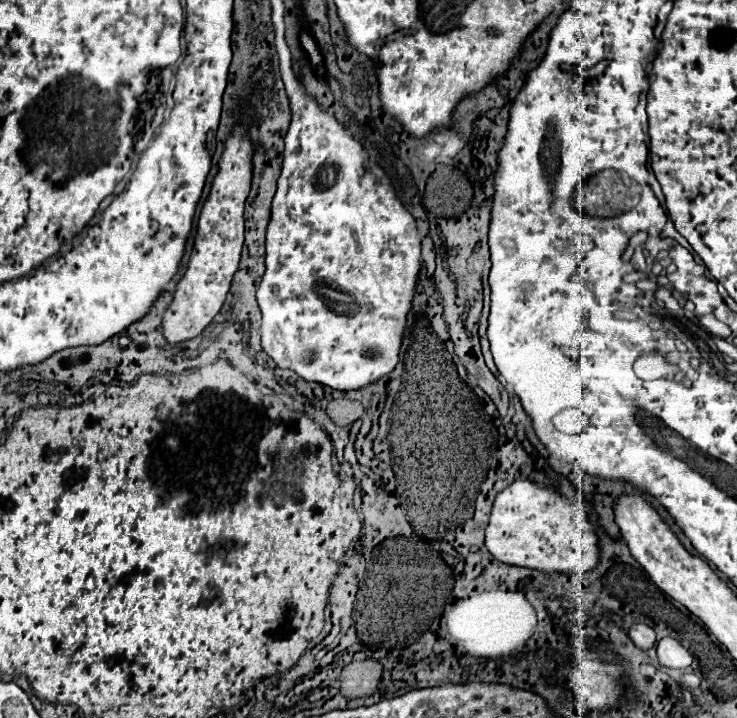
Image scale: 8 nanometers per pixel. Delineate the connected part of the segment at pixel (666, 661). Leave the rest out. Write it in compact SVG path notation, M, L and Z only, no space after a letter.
M664 637L657 644L657 656L660 666L672 669L686 669L693 657L676 639Z

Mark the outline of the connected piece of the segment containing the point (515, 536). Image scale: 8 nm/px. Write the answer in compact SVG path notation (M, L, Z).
M514 481L508 489L498 493L492 517L486 527L486 547L488 551L502 563L520 565L538 569L544 573L564 571L564 573L586 573L598 563L598 547L596 547L596 531L592 523L588 521L584 509L578 503L564 501L556 491L552 489L540 489L530 481Z

